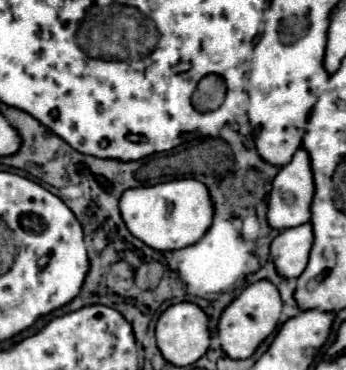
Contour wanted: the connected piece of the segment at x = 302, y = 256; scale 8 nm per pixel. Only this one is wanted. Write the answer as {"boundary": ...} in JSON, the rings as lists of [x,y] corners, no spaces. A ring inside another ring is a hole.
{"boundary":[[[304,223],[292,229],[284,229],[270,245],[270,257],[278,273],[286,279],[296,279],[308,265],[308,253],[312,249],[312,225]]]}

